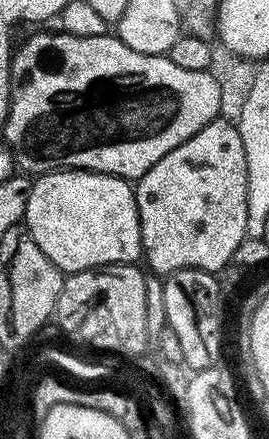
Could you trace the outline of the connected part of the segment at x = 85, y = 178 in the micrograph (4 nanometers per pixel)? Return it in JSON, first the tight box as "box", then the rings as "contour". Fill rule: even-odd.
{"box":[23,170,143,274],"contour":[[[62,170],[36,177],[29,186],[23,224],[39,250],[43,250],[43,254],[51,258],[53,265],[65,274],[84,274],[90,270],[104,269],[106,266],[132,264],[140,261],[143,256],[135,188],[130,181],[120,180],[118,176],[108,176],[102,172]]]}

